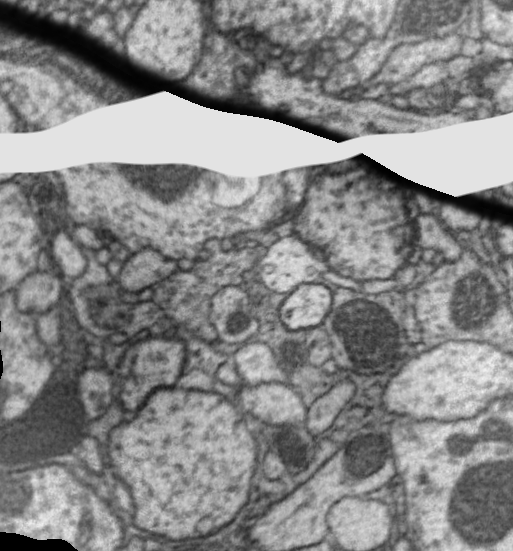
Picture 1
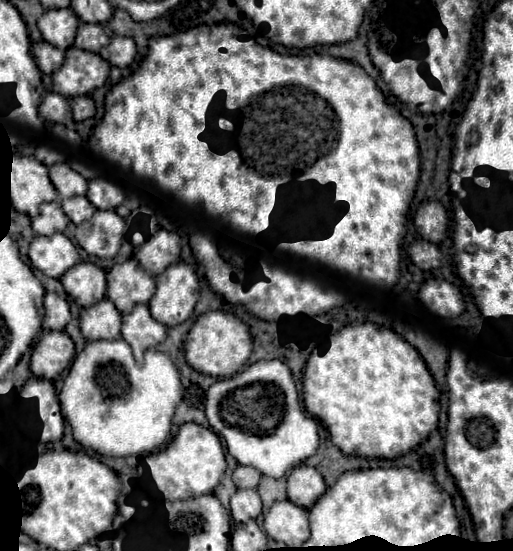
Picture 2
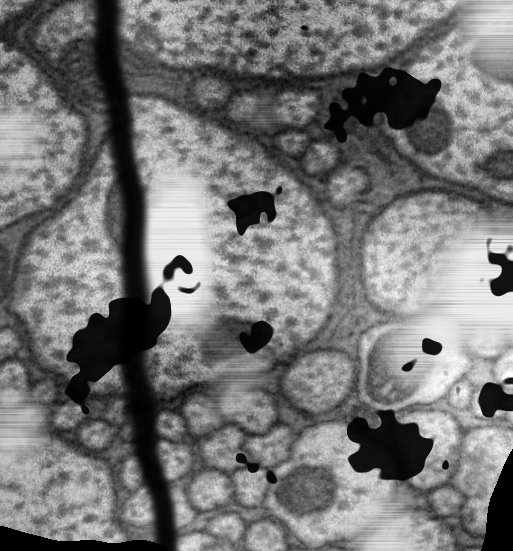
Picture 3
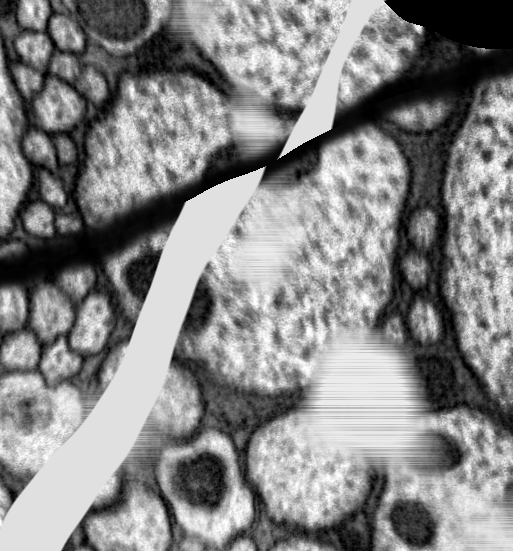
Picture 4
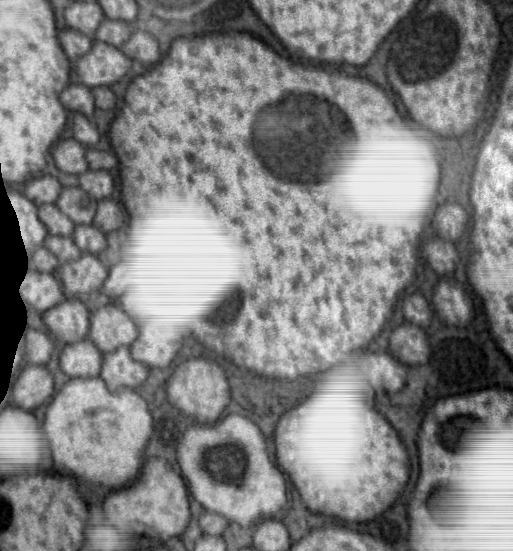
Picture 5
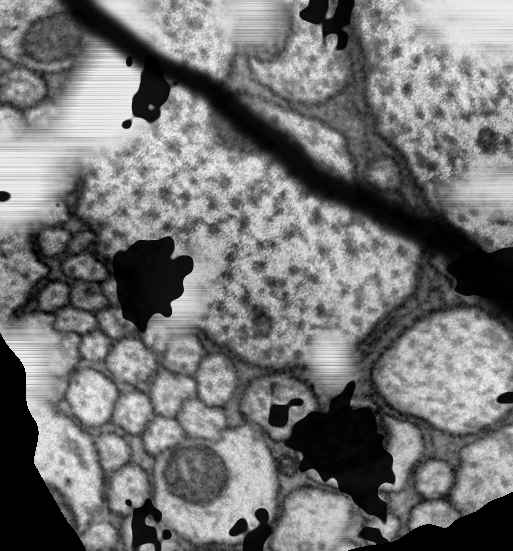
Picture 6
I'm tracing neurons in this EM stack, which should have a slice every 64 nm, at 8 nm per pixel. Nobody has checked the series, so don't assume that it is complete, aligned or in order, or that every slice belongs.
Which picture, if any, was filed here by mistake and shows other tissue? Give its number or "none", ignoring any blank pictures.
1

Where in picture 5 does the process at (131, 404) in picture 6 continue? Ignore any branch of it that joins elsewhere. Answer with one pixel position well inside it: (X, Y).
(69, 321)

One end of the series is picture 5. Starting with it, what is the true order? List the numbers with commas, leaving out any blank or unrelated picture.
5, 4, 2, 3, 6

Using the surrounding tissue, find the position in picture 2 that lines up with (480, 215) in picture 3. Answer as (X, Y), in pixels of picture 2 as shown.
(424, 434)

